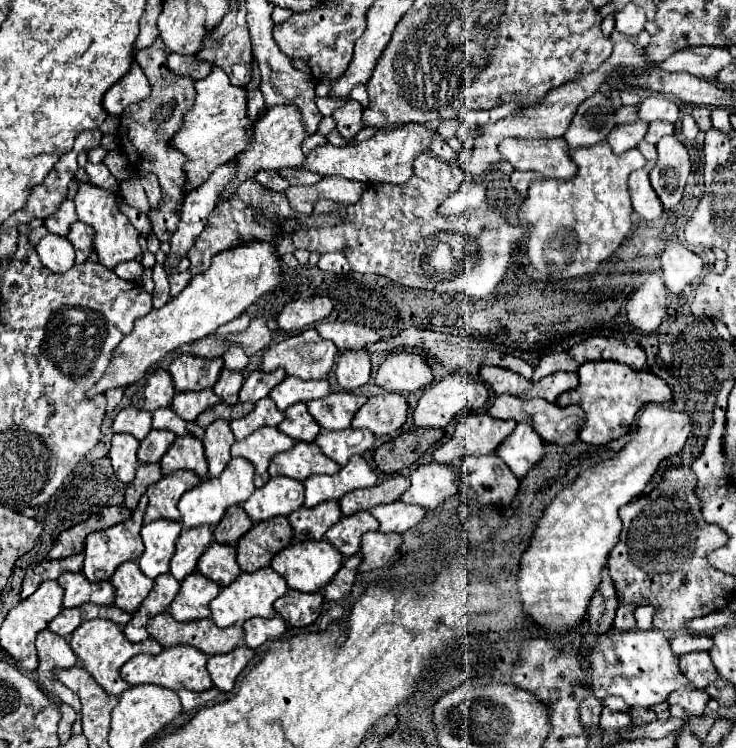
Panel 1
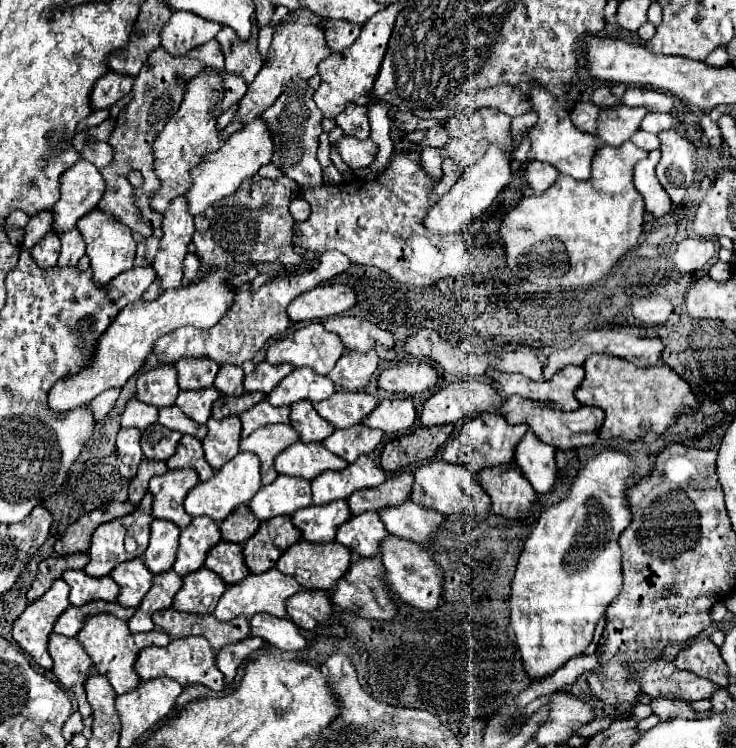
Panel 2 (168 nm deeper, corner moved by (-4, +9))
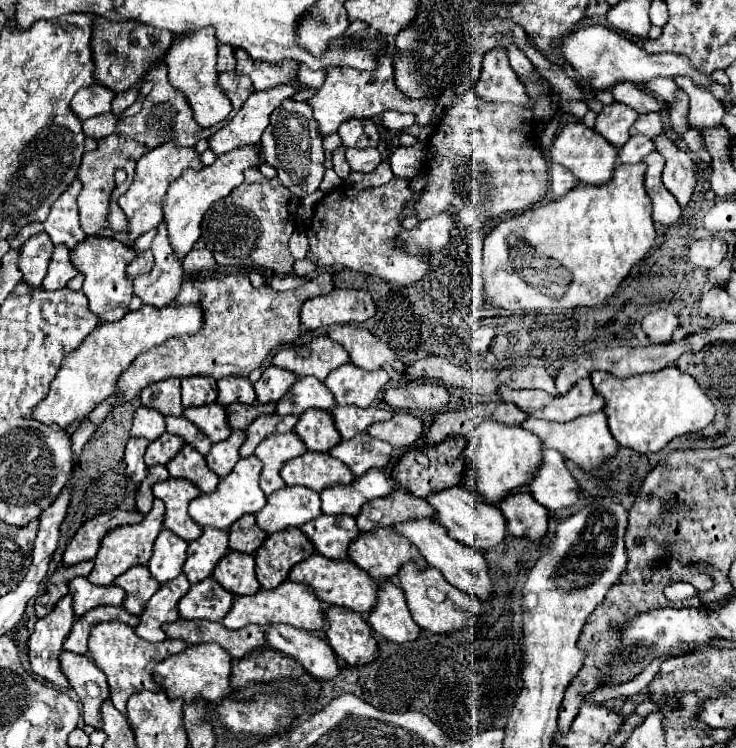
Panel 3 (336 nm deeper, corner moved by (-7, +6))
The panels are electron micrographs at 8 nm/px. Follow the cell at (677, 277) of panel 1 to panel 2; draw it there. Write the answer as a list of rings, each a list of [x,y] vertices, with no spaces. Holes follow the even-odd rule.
[[[686,238],[678,244],[672,260],[678,270],[702,270],[714,258],[714,242],[706,238]]]

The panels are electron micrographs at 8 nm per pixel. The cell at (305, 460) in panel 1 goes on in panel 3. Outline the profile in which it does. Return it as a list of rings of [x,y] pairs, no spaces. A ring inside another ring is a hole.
[[[303,453],[293,461],[287,461],[281,469],[281,477],[287,485],[303,485],[317,493],[335,483],[349,485],[355,481],[351,471],[347,471],[345,463],[331,457],[329,453]]]

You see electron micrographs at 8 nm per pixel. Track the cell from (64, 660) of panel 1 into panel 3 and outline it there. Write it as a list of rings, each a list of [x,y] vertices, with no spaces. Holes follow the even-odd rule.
[[[69,651],[61,653],[61,671],[69,679],[71,689],[79,695],[83,705],[83,719],[87,725],[101,729],[101,705],[109,699],[109,685],[105,673],[87,657]]]

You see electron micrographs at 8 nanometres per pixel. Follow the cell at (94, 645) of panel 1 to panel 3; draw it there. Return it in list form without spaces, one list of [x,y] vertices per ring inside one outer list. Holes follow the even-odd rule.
[[[121,621],[99,623],[97,627],[93,627],[91,637],[89,637],[89,653],[95,661],[95,665],[99,665],[99,669],[107,675],[109,689],[111,689],[111,701],[123,715],[127,715],[125,703],[133,693],[145,691],[145,689],[147,691],[159,691],[161,689],[153,679],[155,663],[167,659],[169,655],[183,651],[185,647],[187,645],[183,641],[177,641],[177,639],[175,641],[167,639],[161,643],[149,643],[149,641],[137,637],[135,631]]]

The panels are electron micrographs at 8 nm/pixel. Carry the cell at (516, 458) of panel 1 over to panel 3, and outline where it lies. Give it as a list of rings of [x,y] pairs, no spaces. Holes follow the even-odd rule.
[[[543,449],[541,469],[537,471],[528,488],[535,501],[549,511],[571,507],[579,499],[575,477],[567,469],[563,455],[553,449]]]

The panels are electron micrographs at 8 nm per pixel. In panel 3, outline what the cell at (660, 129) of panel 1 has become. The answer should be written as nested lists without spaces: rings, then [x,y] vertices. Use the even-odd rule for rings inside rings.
[[[647,113],[641,115],[635,125],[631,127],[631,135],[645,135],[649,139],[663,133],[663,115],[661,113]]]

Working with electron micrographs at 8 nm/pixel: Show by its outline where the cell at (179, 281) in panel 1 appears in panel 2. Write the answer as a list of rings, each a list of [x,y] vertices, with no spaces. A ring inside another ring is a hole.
[[[186,254],[186,260],[184,260],[184,284],[192,282],[192,280],[198,276],[198,270],[200,270],[200,260],[198,260],[198,256]]]

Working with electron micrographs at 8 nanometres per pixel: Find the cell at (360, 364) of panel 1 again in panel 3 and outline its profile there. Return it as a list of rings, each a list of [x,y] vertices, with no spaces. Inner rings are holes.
[[[345,363],[343,367],[331,371],[331,375],[325,379],[325,385],[331,389],[337,405],[355,407],[369,407],[387,383],[387,371],[365,371],[353,363]]]

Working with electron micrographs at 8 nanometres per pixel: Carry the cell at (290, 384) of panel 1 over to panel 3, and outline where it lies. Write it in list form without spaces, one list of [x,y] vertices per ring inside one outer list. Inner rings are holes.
[[[301,377],[291,387],[291,391],[277,403],[279,415],[301,415],[307,409],[331,409],[335,405],[333,393],[313,377]]]

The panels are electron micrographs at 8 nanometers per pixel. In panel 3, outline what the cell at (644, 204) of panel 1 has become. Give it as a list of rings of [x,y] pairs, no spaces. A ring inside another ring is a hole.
[[[653,151],[643,159],[643,163],[647,163],[645,189],[653,201],[653,221],[663,227],[669,227],[679,221],[681,207],[679,207],[677,199],[661,183],[661,171],[663,171],[665,159],[657,151]]]

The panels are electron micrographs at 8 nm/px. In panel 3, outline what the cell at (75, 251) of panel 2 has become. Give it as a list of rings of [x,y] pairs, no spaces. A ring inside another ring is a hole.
[[[57,245],[53,255],[51,255],[51,263],[47,267],[47,275],[43,279],[43,289],[47,291],[55,291],[55,289],[63,289],[67,285],[69,279],[73,279],[77,275],[77,269],[73,267],[71,259],[69,259],[69,251],[67,247]]]

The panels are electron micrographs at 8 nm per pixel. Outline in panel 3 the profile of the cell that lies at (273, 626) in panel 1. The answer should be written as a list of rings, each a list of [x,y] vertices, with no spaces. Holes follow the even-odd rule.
[[[271,625],[267,627],[267,643],[271,649],[295,659],[313,679],[331,681],[339,675],[335,651],[313,633],[289,625]]]

